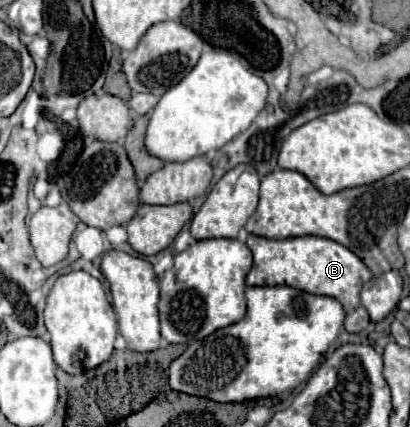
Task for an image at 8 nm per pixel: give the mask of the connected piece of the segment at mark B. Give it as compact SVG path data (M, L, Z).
M248 236L248 248L254 254L254 266L246 276L247 286L278 286L286 284L310 294L336 298L346 312L360 304L360 288L372 278L364 262L346 246L320 236L298 236L286 240L270 240L262 236Z

